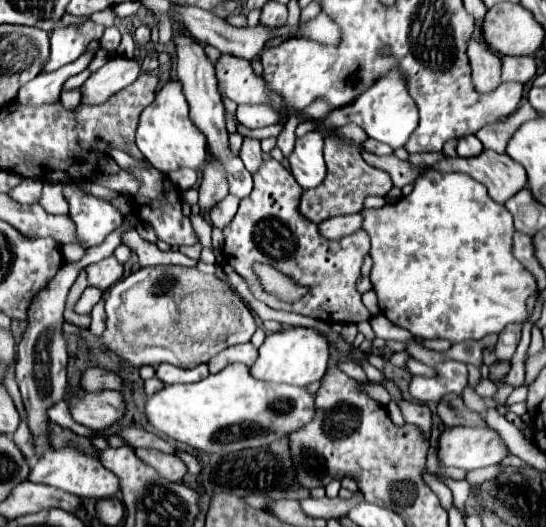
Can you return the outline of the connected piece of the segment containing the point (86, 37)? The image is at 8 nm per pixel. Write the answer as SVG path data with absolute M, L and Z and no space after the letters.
M84 23L80 27L56 27L50 37L50 59L46 61L42 73L50 73L60 69L66 63L76 61L90 39L100 39L106 31L106 25L98 23Z

